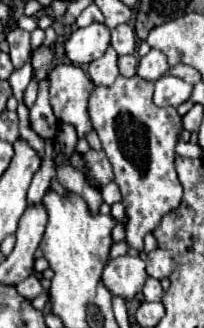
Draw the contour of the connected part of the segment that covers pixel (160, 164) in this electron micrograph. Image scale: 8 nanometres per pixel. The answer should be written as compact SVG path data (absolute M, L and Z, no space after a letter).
M118 76L108 88L94 88L88 112L94 130L102 140L102 148L114 168L114 182L120 186L122 204L126 208L126 244L142 250L144 236L152 232L164 214L174 212L182 200L182 184L174 170L176 138L182 130L182 116L176 108L158 108L152 102L154 84L140 76Z

